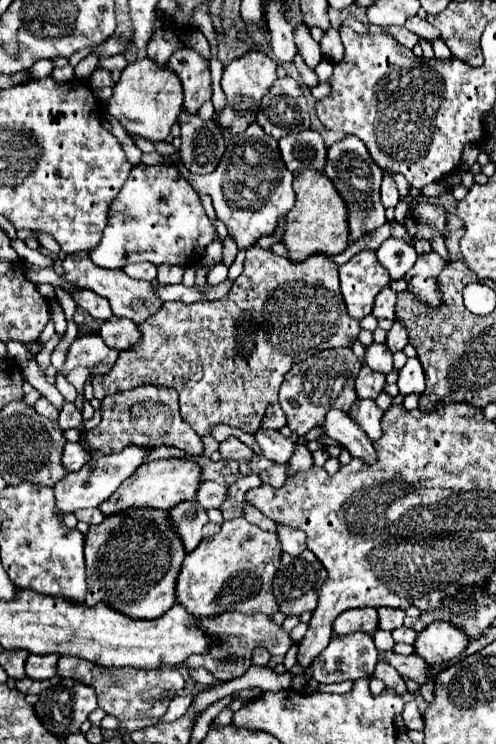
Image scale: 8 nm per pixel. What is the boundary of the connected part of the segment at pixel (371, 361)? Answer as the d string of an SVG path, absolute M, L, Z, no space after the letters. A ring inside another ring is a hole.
M373 342L365 348L365 364L375 372L389 374L393 368L393 352L385 344Z

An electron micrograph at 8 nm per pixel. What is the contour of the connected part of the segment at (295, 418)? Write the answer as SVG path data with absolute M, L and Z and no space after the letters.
M351 348L323 350L323 352L307 358L305 362L295 364L287 372L287 376L281 384L281 394L279 394L279 404L283 406L283 410L287 414L287 426L291 428L291 432L297 436L305 436L311 428L315 428L319 424L319 420L323 420L323 416L331 408L349 412L351 404L357 400L355 378L359 374L361 366L363 366L361 360L353 354Z

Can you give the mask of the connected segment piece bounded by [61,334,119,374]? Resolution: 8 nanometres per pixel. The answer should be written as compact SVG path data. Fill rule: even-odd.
M91 334L91 336L81 336L77 338L67 354L67 362L61 370L61 374L71 372L75 366L97 366L101 362L105 364L113 364L119 358L119 352L113 348L107 348L107 344L103 344L103 340L99 338L99 334Z

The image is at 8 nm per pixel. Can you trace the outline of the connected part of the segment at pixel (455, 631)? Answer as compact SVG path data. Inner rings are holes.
M435 620L415 640L415 654L421 656L427 664L437 666L457 658L469 644L465 630L451 622Z

